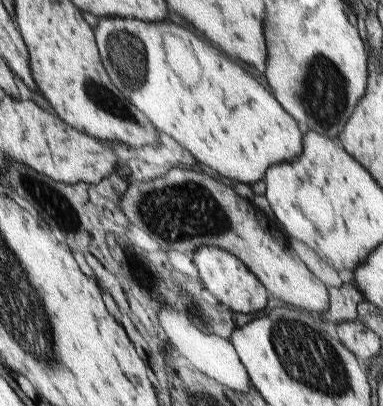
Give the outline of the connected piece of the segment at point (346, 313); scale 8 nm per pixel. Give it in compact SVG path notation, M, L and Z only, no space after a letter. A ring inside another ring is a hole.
M353 282L340 288L329 288L330 308L322 318L328 323L339 324L343 321L355 321L358 318L358 304L364 300L360 290Z

